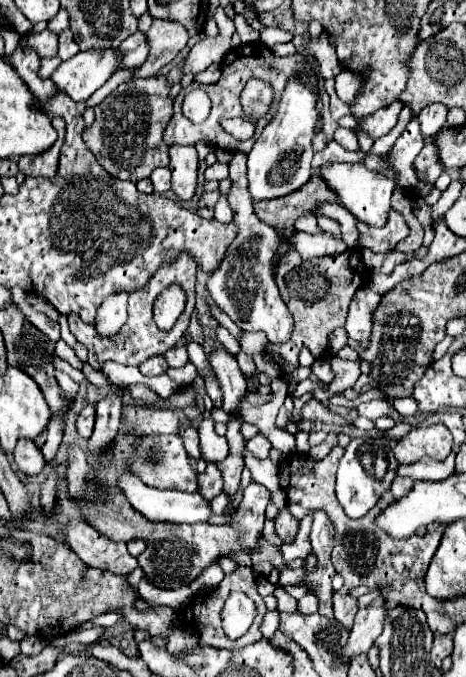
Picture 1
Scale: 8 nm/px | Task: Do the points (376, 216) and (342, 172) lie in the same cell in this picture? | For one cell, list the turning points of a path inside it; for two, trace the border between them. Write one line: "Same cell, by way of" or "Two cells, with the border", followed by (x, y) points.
Same cell, by way of (373, 211)

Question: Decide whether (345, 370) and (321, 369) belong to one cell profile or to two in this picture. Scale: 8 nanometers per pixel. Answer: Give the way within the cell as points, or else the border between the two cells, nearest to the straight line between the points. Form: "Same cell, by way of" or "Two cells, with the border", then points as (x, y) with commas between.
Two cells, with the border (330, 359), (330, 365), (335, 375), (335, 379), (334, 381), (332, 381), (332, 384), (330, 385)

